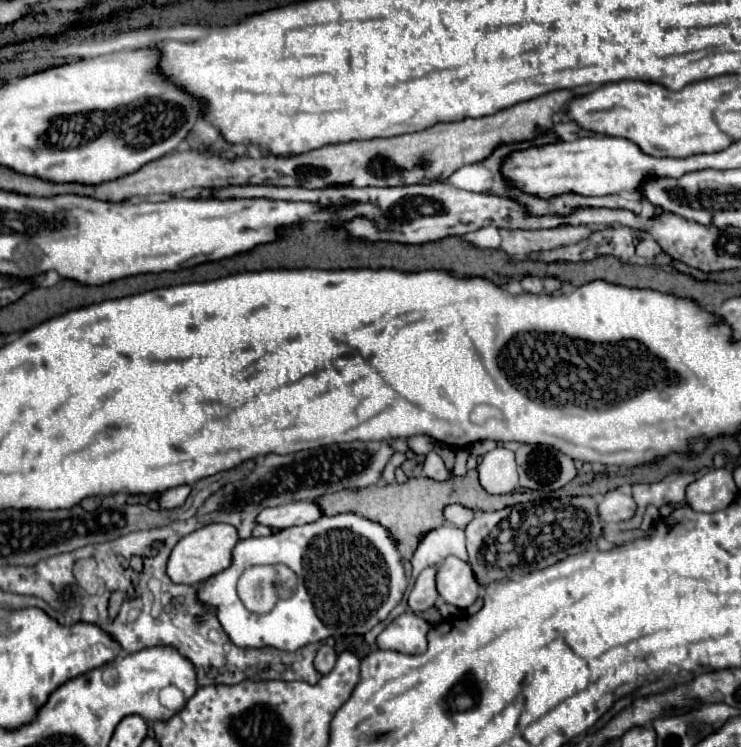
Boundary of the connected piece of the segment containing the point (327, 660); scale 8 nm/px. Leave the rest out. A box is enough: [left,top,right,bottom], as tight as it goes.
[314,644,336,674]

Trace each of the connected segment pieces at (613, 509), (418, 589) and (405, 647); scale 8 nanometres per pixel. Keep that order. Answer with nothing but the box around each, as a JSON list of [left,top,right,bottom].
[[598,490,636,522],[408,568,438,612],[376,612,430,654]]

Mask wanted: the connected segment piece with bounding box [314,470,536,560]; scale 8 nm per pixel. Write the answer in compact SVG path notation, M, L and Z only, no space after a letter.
M470 470L466 476L462 476L462 478L454 476L446 482L436 482L432 478L410 478L404 484L368 486L362 490L340 490L340 492L334 492L332 496L318 496L314 502L320 506L320 512L324 516L350 512L350 514L364 516L366 520L378 522L380 526L388 528L392 540L396 540L396 548L402 554L402 558L410 560L418 542L422 540L422 536L426 532L430 532L432 528L438 528L444 524L444 518L442 518L444 506L462 504L468 508L478 508L478 510L490 512L490 510L500 510L500 508L512 506L516 502L528 502L534 498L536 498L536 492L530 492L530 490L516 490L512 494L492 496L492 494L484 492L484 488L478 484L478 472Z

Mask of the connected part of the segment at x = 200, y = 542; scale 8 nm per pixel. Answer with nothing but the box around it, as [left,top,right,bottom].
[166,524,238,586]

